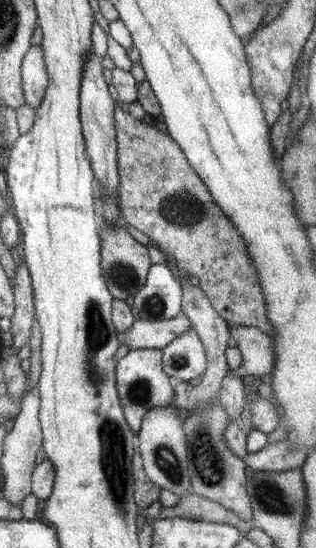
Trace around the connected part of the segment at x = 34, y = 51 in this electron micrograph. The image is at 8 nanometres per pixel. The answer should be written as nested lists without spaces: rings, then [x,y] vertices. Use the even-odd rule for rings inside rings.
[[[30,46],[22,65],[23,88],[27,107],[37,108],[42,104],[49,84],[42,46]]]

